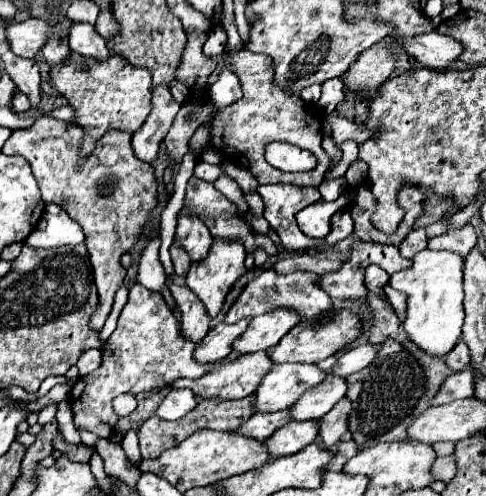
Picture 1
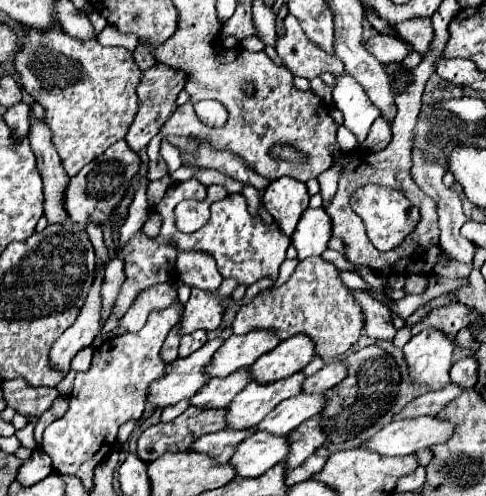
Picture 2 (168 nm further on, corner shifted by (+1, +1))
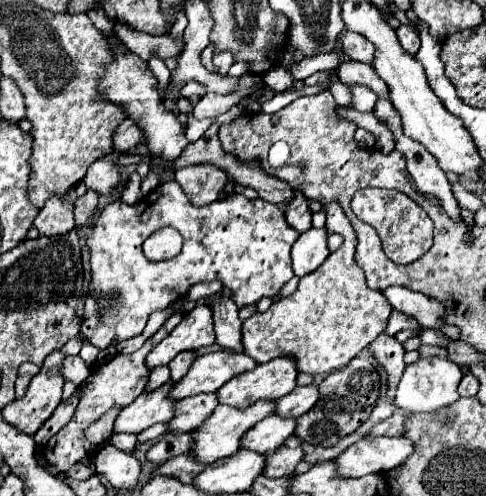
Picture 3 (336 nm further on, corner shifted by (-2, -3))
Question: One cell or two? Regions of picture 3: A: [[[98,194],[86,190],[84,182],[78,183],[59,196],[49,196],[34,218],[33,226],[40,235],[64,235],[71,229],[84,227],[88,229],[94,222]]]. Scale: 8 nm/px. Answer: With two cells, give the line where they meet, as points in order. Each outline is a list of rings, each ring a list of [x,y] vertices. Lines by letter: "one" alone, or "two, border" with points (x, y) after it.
A: two, border (86, 190), (73, 204), (73, 218), (77, 226)

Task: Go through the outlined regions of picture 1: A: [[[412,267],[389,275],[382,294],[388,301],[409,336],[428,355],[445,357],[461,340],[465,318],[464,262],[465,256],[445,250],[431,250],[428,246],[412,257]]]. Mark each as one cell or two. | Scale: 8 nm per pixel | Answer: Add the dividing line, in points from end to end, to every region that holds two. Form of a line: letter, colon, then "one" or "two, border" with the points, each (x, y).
A: two, border (389, 286), (401, 291), (405, 295), (406, 304), (403, 321)

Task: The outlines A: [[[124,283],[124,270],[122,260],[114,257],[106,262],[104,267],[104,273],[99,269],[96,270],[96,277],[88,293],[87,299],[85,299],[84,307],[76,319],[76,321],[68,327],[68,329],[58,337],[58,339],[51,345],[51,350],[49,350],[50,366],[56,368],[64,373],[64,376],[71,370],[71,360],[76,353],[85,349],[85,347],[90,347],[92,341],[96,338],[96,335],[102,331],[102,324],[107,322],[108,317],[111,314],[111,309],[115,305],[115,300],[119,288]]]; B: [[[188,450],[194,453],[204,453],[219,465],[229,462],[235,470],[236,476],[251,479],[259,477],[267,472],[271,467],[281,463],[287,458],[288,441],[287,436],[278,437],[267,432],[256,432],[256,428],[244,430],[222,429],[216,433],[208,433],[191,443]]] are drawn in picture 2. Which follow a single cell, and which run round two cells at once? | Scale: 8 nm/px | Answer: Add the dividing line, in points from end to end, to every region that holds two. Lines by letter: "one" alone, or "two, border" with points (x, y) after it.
A: two, border (104, 273), (99, 291), (99, 313), (102, 323)
B: two, border (255, 432), (247, 436), (234, 449), (229, 461)

